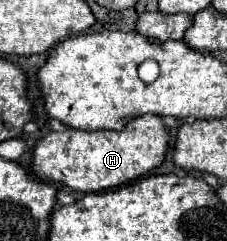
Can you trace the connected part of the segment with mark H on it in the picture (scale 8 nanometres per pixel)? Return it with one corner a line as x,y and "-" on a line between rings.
159,115
131,119
121,131
51,131
33,147
31,169
39,179
61,183
73,191
95,193
129,183
163,163
169,133

